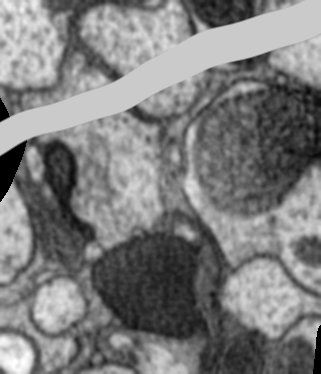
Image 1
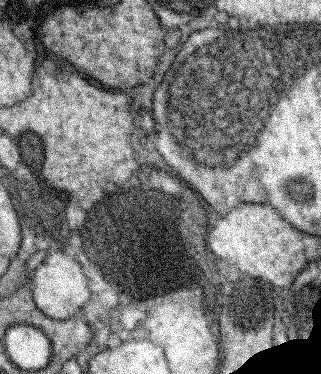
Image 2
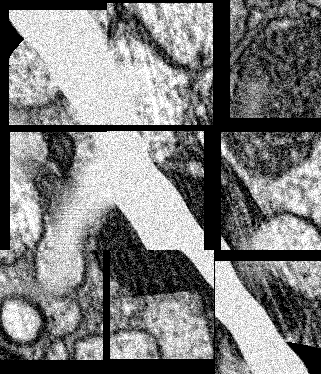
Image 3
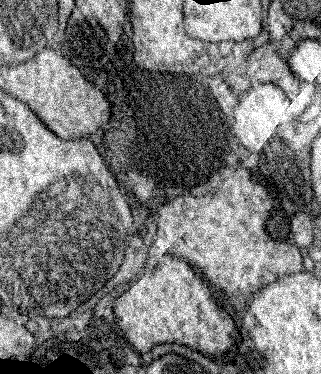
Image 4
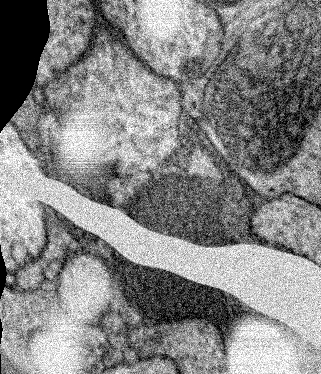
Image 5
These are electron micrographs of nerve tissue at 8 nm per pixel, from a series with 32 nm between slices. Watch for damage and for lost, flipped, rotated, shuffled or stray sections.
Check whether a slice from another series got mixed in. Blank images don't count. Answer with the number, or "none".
none

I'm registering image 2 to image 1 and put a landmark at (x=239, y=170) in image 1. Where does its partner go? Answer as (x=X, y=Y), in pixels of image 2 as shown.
(x=212, y=123)

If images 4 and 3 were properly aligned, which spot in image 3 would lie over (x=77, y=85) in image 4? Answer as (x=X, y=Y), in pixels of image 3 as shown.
(x=279, y=269)

